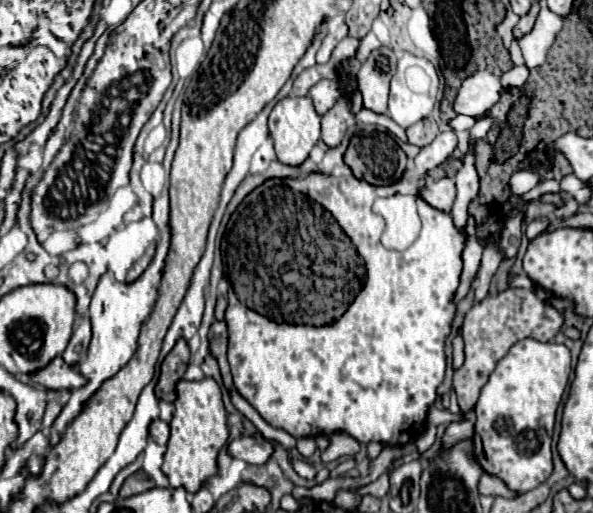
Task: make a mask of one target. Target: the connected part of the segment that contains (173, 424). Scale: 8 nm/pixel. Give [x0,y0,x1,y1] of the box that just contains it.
[162,377,228,493]

